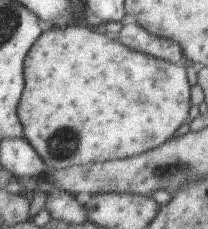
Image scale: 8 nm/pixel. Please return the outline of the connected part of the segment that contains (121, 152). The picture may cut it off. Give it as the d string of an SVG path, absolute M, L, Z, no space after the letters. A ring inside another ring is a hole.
M69 26L56 32L52 30L42 32L30 48L25 58L25 90L19 99L16 111L23 127L23 138L30 142L35 152L43 159L47 169L63 170L72 166L99 164L107 160L116 161L134 157L167 142L183 123L188 123L188 112L192 106L190 103L191 86L187 81L186 68L182 64L174 65L169 61L147 56L145 53L131 52L117 40L116 36L105 34L97 29L79 26Z

